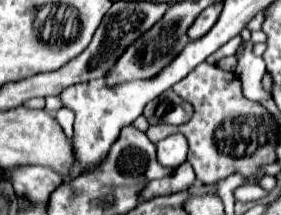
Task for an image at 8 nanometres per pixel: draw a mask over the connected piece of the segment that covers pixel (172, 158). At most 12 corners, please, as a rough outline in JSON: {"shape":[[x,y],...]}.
{"shape":[[173,133],[157,143],[157,159],[179,167],[187,159],[187,139]]}

